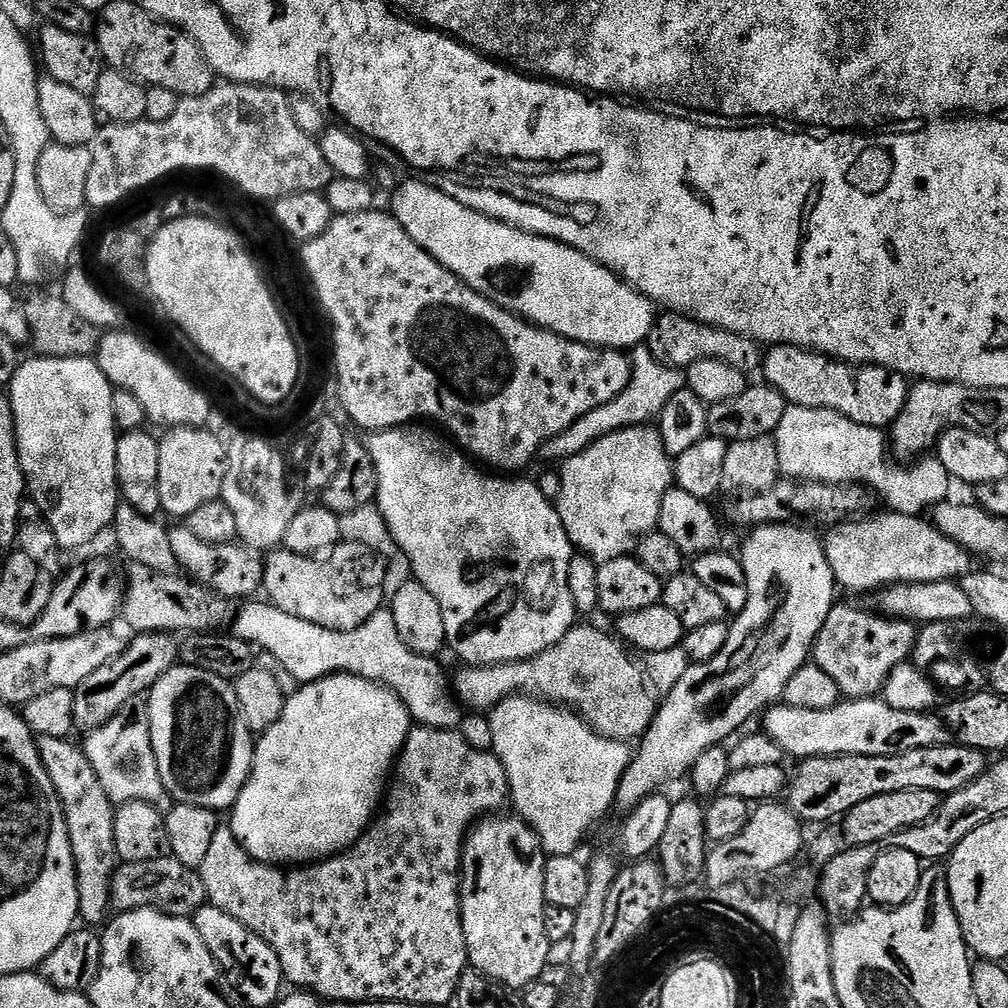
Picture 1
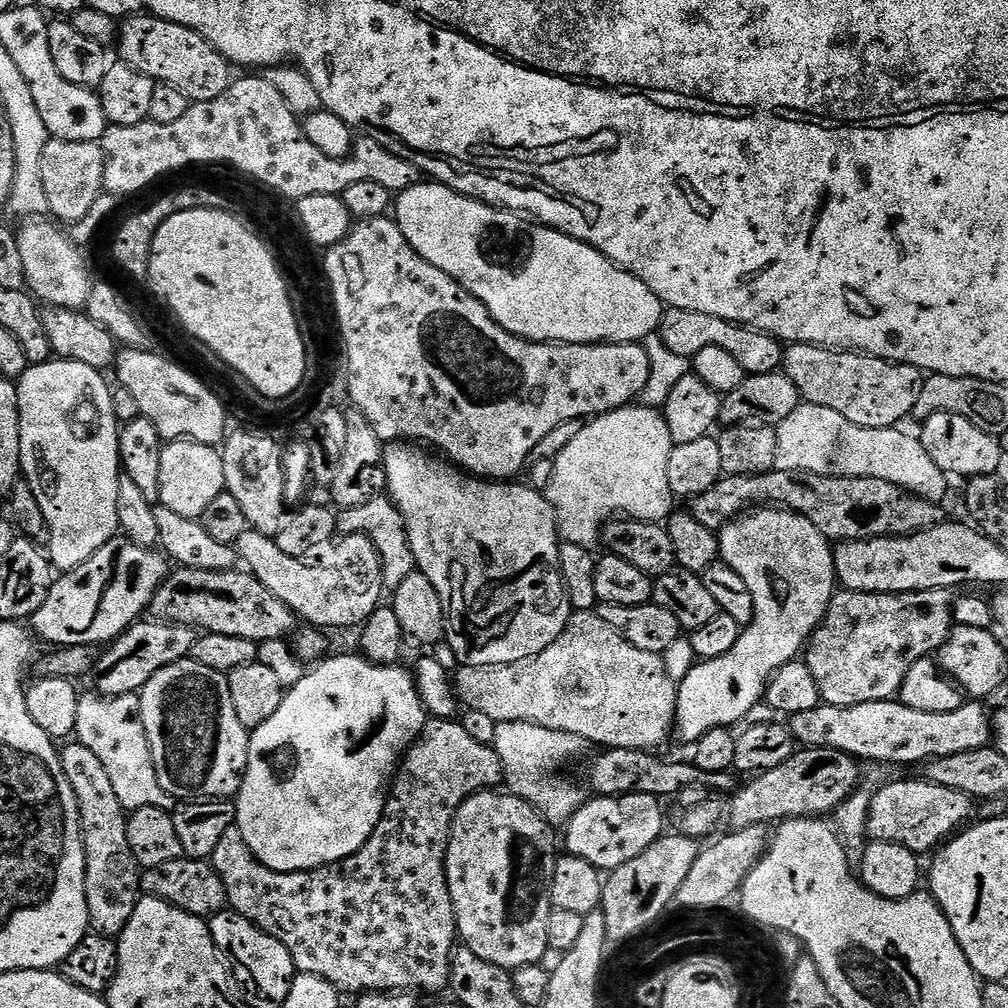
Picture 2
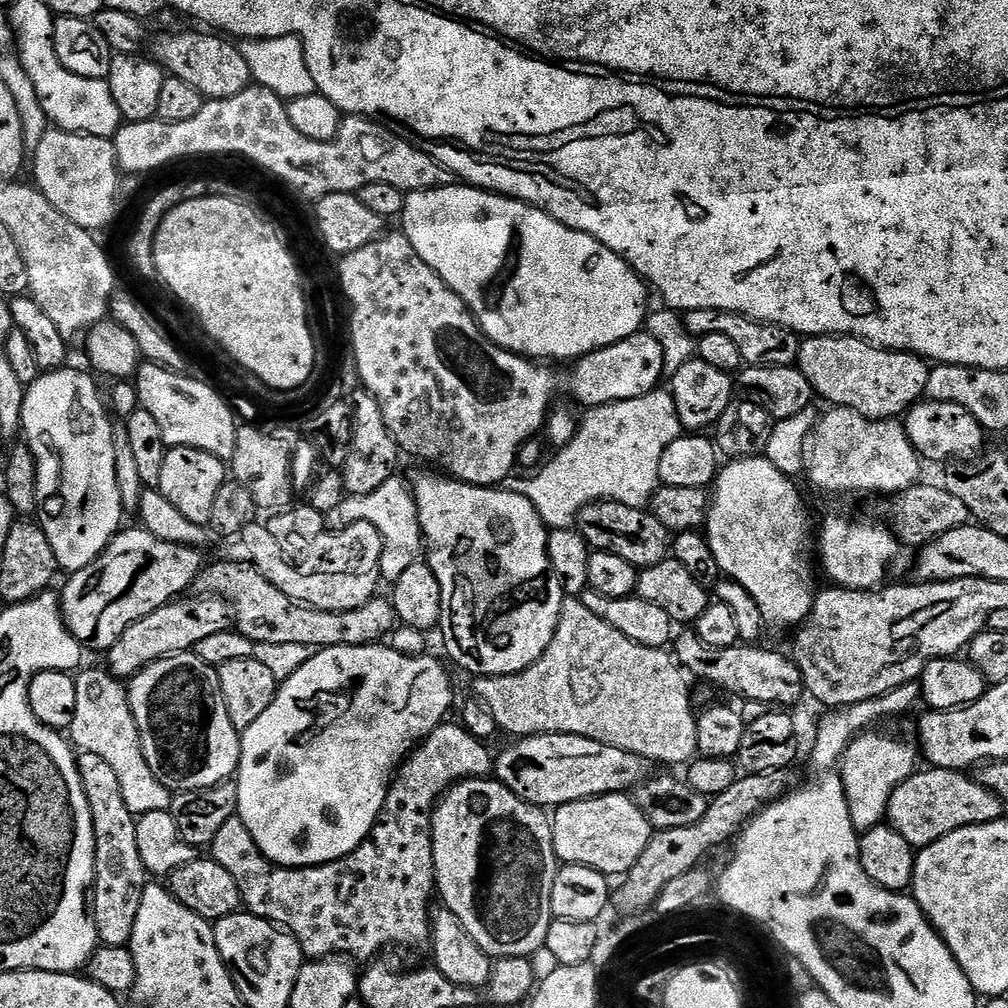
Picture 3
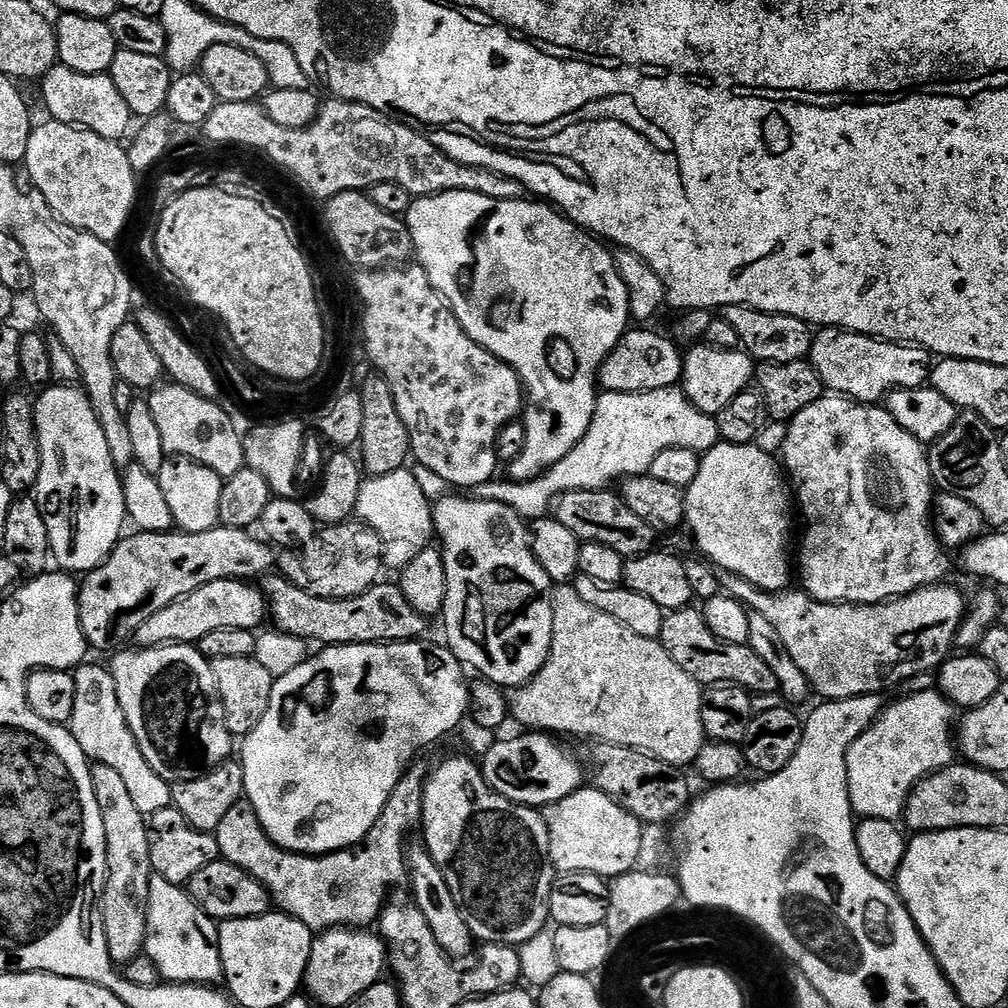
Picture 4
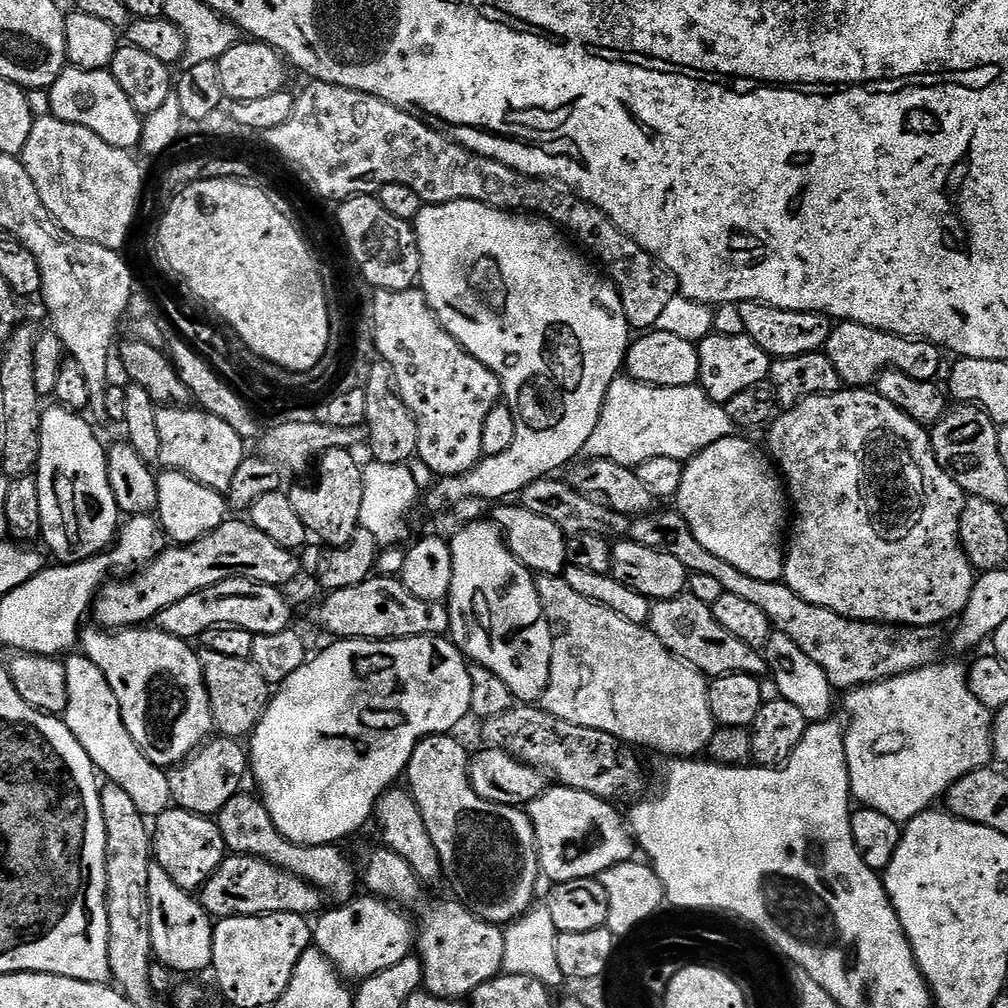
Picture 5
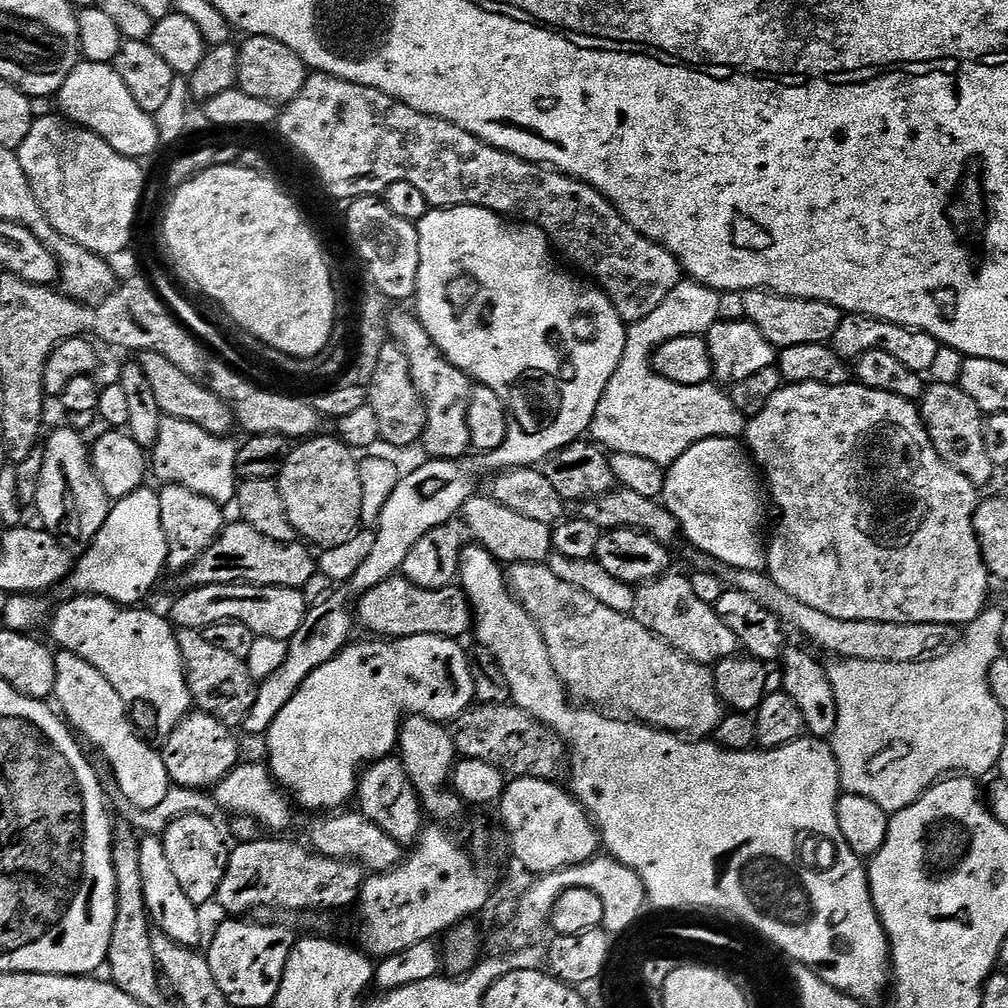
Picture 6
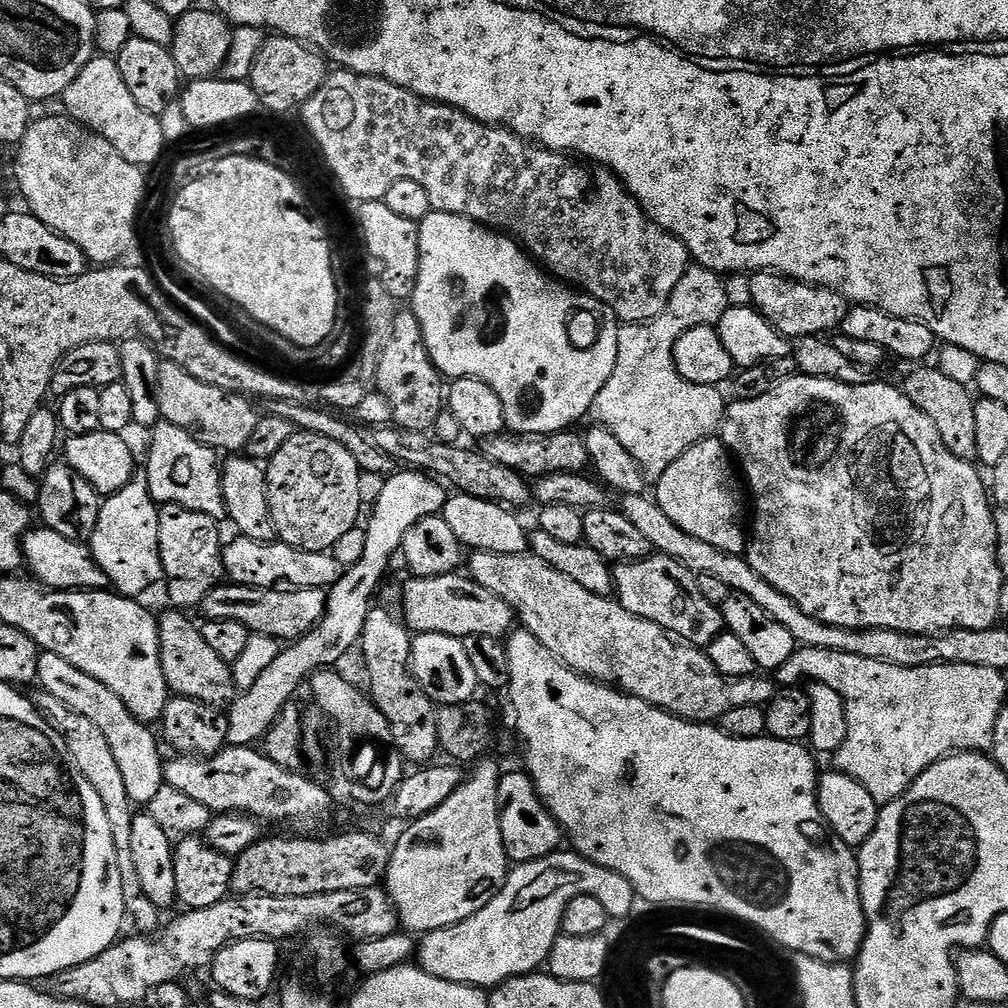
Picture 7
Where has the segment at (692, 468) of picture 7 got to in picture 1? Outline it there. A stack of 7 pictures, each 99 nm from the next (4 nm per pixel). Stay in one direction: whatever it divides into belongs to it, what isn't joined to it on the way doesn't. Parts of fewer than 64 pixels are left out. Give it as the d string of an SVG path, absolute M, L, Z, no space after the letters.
M796 522L762 524L751 529L747 535L744 549L738 552L740 563L748 575L746 606L731 621L730 638L726 638L722 654L710 658L710 662L689 663L678 684L663 697L651 726L638 741L640 749L635 749L630 766L620 779L615 807L621 808L621 813L626 814L646 797L657 795L679 776L687 777L694 762L698 762L705 750L720 746L742 722L775 705L783 697L786 682L794 678L802 665L809 663L816 639L822 630L822 622L826 622L826 614L830 614L833 604L837 603L838 585L819 535L807 532L804 526Z

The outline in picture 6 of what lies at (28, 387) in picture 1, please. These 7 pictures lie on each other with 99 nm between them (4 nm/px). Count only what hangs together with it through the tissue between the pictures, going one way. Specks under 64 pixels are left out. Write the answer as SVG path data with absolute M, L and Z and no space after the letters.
M61 426L57 432L49 436L47 433L42 444L42 482L38 486L34 508L40 511L39 523L65 546L91 544L98 530L102 530L102 522L106 522L110 507L106 490L102 490L102 482L98 482L98 474L92 468L89 445L84 445L80 436L83 435L77 429Z

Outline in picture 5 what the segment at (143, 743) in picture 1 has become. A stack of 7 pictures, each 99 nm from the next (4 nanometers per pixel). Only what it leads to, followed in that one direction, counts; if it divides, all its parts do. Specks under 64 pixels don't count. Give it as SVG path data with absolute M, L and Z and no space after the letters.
M71 656L64 660L66 686L70 686L70 702L62 717L64 723L70 734L78 738L82 750L86 750L97 773L107 783L122 786L143 816L155 818L172 804L167 771L150 762L150 758L138 750L138 742L130 738L130 730L126 730L126 722L122 722L122 710L118 698L114 698L114 690L110 690L110 682L106 682L106 674L102 674L88 656Z

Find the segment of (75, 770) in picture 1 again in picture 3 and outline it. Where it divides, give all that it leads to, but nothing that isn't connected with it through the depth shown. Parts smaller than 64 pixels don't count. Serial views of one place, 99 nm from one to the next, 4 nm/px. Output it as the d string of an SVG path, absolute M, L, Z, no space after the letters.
M80 752L76 758L76 765L82 778L82 790L86 790L86 802L90 802L96 839L96 882L94 895L90 900L90 911L96 923L96 938L103 946L127 946L134 934L134 922L138 922L138 906L142 906L144 888L150 883L150 874L142 866L142 857L138 855L136 817L122 798L122 786L118 783L114 769L104 759L98 758L98 754Z

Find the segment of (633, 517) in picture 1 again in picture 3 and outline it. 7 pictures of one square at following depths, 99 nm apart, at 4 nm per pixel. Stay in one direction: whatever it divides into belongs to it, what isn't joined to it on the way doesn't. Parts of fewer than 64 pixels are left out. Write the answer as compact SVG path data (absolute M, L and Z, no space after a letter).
M657 390L642 398L630 398L626 402L603 404L589 408L583 414L585 416L579 421L574 438L557 451L560 453L553 460L551 457L539 470L525 475L528 476L525 480L513 479L510 484L511 491L530 498L534 510L538 510L549 530L575 529L576 515L587 504L596 504L600 500L613 500L626 506L647 509L652 495L661 487L658 465L662 463L662 453L666 451L666 446L670 446L670 442L682 434L678 410L668 390Z

